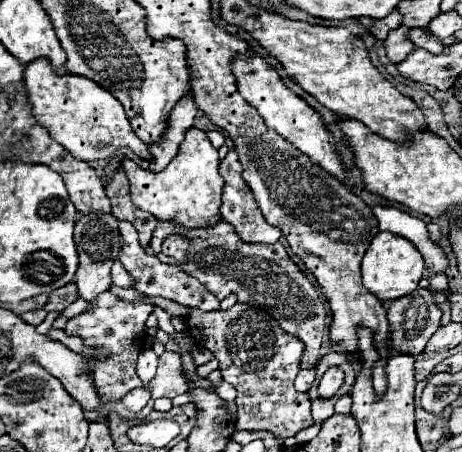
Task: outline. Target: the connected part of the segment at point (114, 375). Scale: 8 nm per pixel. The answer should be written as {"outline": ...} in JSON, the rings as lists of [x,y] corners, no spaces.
{"outline":[[[110,291],[98,295],[90,309],[84,311],[82,315],[70,319],[66,323],[66,335],[78,335],[82,337],[86,347],[94,347],[94,349],[106,349],[110,355],[106,359],[100,359],[96,355],[86,357],[88,365],[90,365],[90,377],[94,381],[94,387],[98,391],[100,397],[100,411],[88,411],[84,409],[84,417],[88,421],[106,421],[110,413],[118,413],[122,419],[126,421],[134,421],[134,419],[144,419],[150,411],[152,411],[152,403],[148,403],[140,413],[130,413],[124,405],[120,405],[120,399],[136,389],[142,387],[140,377],[136,375],[136,359],[140,353],[140,337],[146,329],[144,321],[148,319],[148,315],[152,313],[152,307],[148,301],[138,301],[138,303],[124,303],[120,301],[116,295],[112,295]]]}

